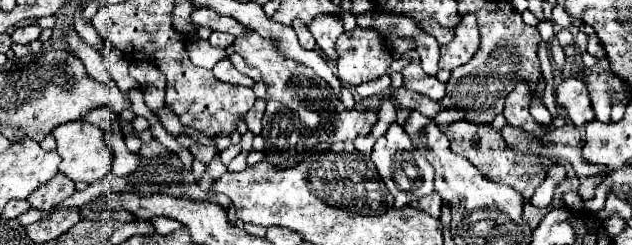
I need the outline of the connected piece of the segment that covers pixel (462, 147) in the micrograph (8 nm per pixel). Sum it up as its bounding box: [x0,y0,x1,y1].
[442,121,554,229]

